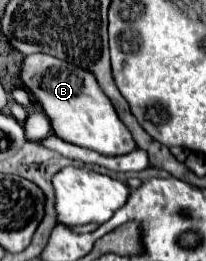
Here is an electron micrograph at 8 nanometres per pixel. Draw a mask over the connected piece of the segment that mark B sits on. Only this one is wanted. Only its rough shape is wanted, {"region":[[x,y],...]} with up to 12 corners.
{"region":[[25,57],[21,81],[57,137],[101,155],[137,147],[91,71]]}

